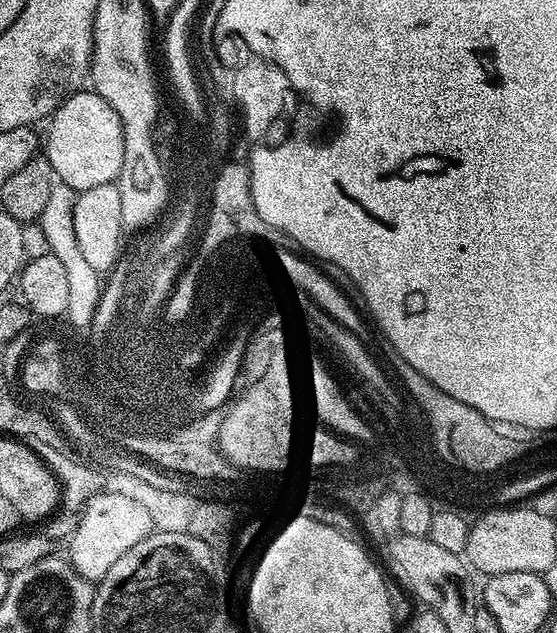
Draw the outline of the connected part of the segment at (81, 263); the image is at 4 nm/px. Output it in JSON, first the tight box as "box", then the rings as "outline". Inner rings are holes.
{"box":[38,182,102,330],"outline":[[[59,182],[53,183],[50,198],[46,201],[46,210],[42,210],[38,225],[44,235],[47,251],[54,258],[58,258],[58,262],[66,270],[68,289],[70,289],[66,320],[76,328],[88,330],[92,325],[95,310],[99,306],[102,276],[94,270],[94,266],[88,265],[86,258],[82,258],[76,240],[72,237],[72,203],[76,198],[77,193],[70,186]]]}

